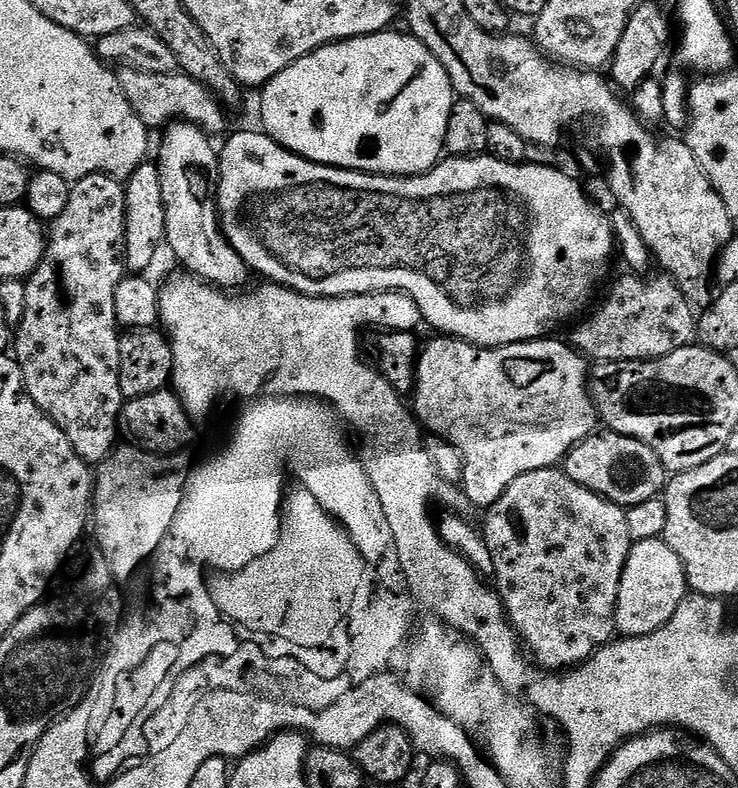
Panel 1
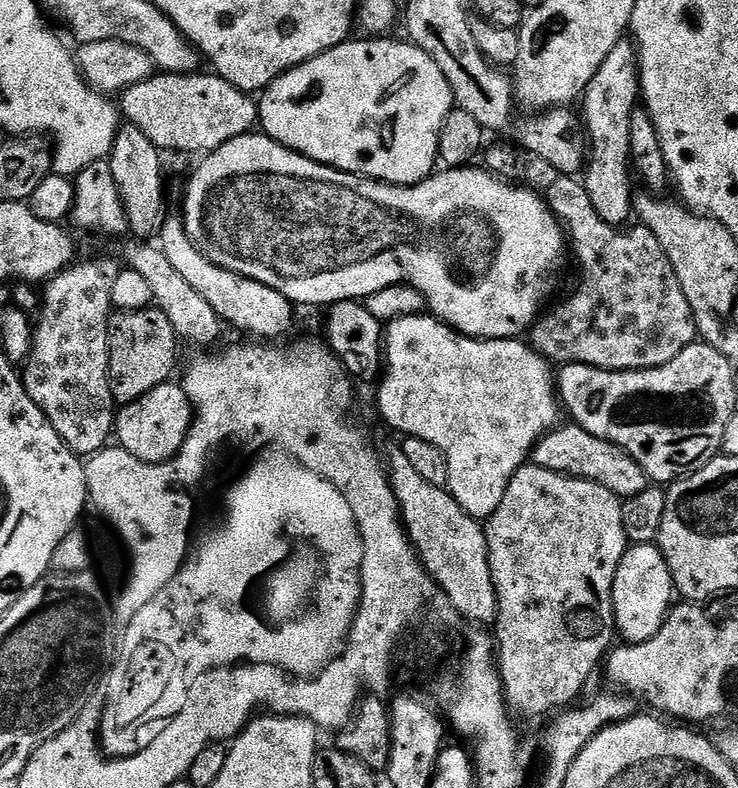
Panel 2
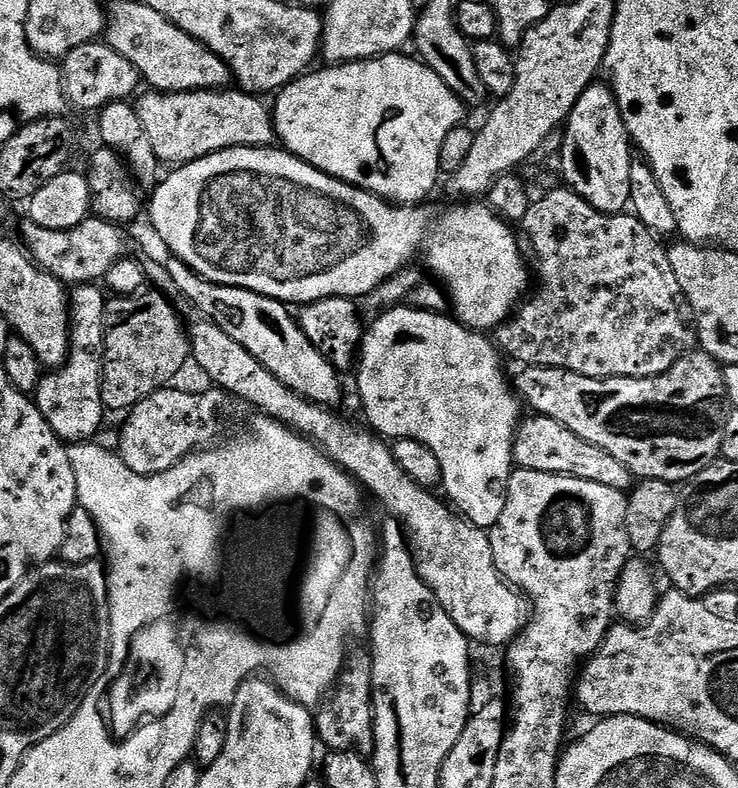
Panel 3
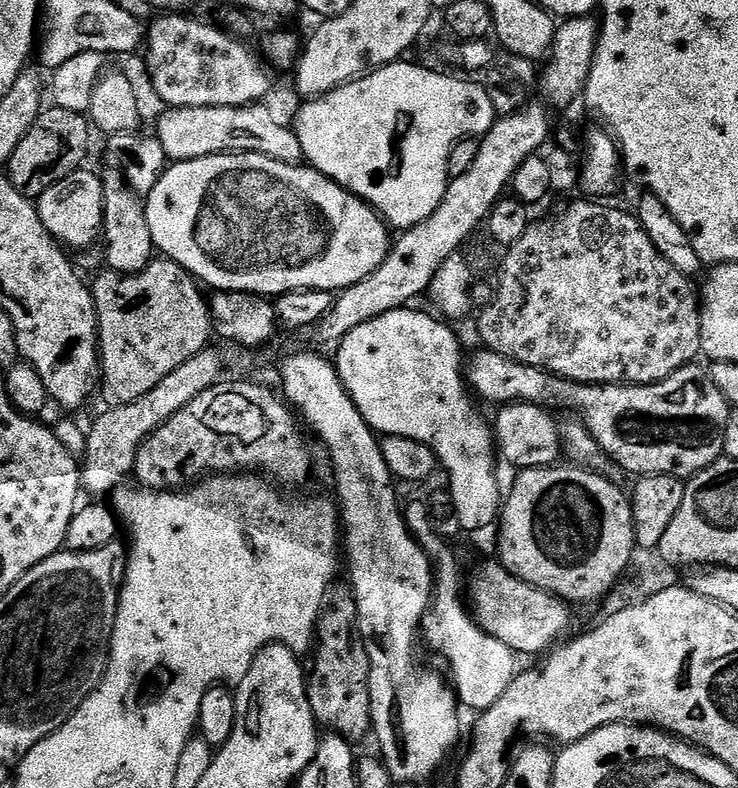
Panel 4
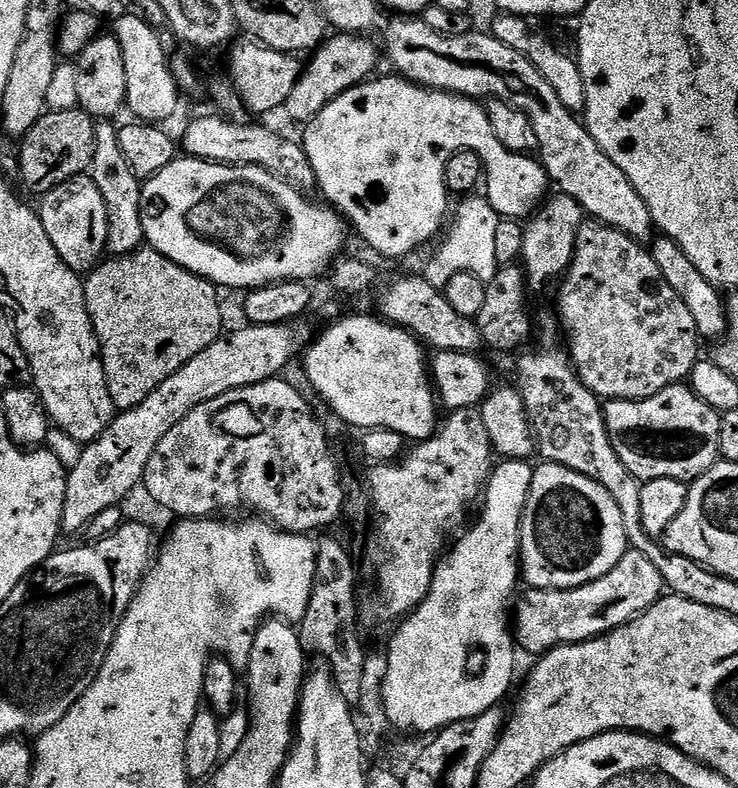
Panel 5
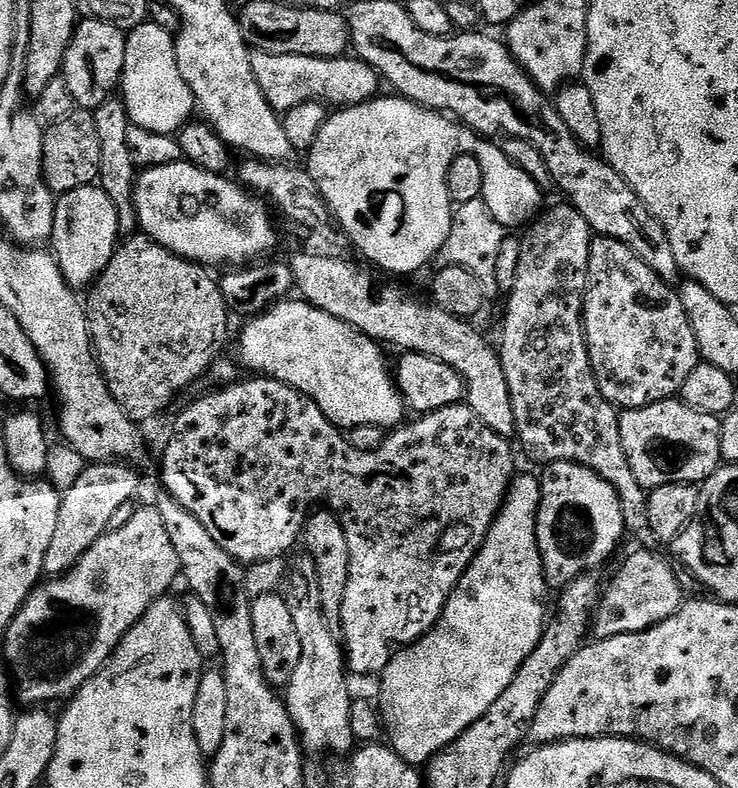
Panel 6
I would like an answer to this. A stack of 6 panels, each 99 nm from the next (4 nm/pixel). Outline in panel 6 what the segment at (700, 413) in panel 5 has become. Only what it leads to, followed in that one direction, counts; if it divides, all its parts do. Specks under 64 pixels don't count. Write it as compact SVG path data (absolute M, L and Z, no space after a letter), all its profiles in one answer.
M679 398L654 402L645 408L620 412L620 433L630 470L643 488L653 489L670 482L701 485L721 467L719 434L721 417L698 414Z

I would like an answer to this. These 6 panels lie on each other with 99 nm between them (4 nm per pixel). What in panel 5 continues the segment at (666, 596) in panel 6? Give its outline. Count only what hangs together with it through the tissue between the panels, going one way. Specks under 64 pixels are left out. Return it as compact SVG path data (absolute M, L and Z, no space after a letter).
M628 551L610 574L577 588L533 588L514 608L514 639L521 649L543 654L562 644L581 644L626 626L665 595L664 579L654 562L641 552Z

